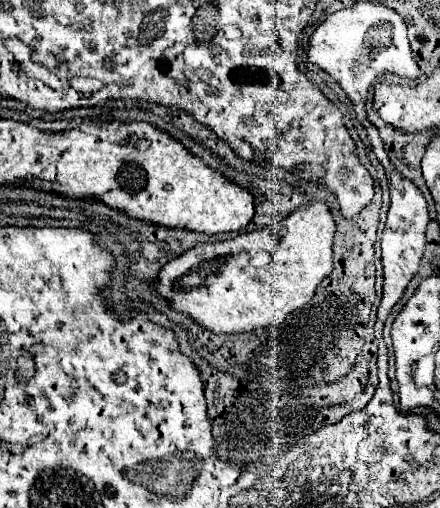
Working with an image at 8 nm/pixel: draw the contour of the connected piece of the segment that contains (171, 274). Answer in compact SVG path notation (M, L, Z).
M318 200L296 208L286 220L262 230L240 234L232 240L198 244L162 266L156 278L156 294L176 312L190 316L198 326L214 334L240 334L256 328L270 328L284 322L288 314L308 304L316 286L332 272L332 238L336 222L328 204Z

